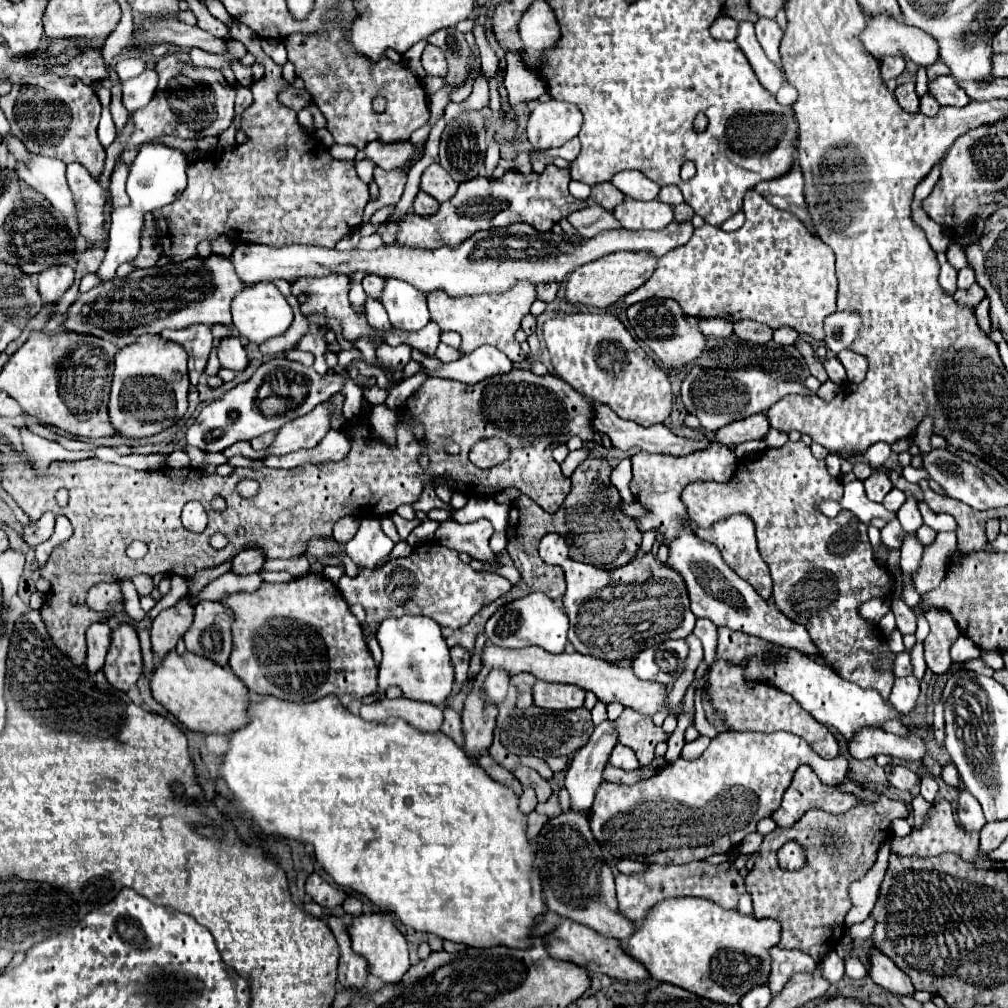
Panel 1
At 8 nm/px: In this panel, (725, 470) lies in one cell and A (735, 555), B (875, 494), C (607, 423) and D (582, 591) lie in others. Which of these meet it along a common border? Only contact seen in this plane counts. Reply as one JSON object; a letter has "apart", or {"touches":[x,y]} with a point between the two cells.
{"A":{"touches":[730,566]},"B":"apart","C":{"touches":[672,454]},"D":{"touches":[685,586]}}

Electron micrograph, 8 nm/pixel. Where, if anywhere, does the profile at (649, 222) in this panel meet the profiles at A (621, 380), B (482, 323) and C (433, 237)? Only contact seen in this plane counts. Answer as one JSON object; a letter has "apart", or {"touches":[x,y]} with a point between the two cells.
{"A":"apart","B":"apart","C":{"touches":[618,204]}}

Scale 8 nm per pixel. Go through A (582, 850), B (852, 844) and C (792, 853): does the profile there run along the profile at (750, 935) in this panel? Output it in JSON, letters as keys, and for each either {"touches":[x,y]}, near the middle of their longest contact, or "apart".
{"A":{"touches":[630,934]},"B":{"touches":[774,919]},"C":"apart"}

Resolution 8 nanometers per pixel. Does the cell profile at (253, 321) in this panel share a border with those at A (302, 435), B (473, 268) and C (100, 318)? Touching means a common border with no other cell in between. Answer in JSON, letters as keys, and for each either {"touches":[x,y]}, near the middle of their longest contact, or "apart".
{"A":"apart","B":{"touches":[259,282]},"C":{"touches":[231,303]}}

